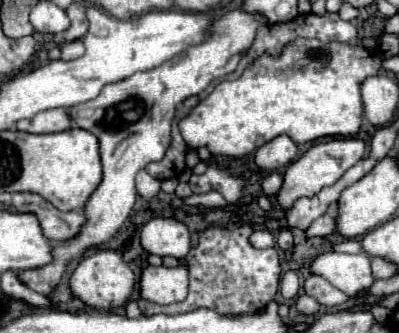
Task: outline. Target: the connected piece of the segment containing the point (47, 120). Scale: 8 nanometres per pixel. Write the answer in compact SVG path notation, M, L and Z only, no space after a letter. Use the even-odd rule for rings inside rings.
M52 108L36 114L34 118L20 120L16 124L18 130L22 132L32 132L32 134L46 134L46 132L64 132L72 128L72 118L68 108Z

